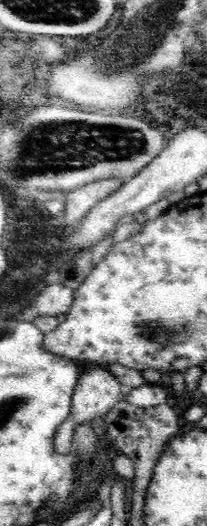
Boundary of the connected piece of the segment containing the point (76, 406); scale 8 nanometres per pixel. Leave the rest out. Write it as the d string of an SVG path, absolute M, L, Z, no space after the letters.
M82 364L79 382L74 388L71 399L71 413L68 420L61 423L54 434L53 444L56 453L71 455L71 443L75 429L83 423L89 424L95 417L106 417L114 405L120 403L122 393L125 391L122 384L110 373L106 367Z

